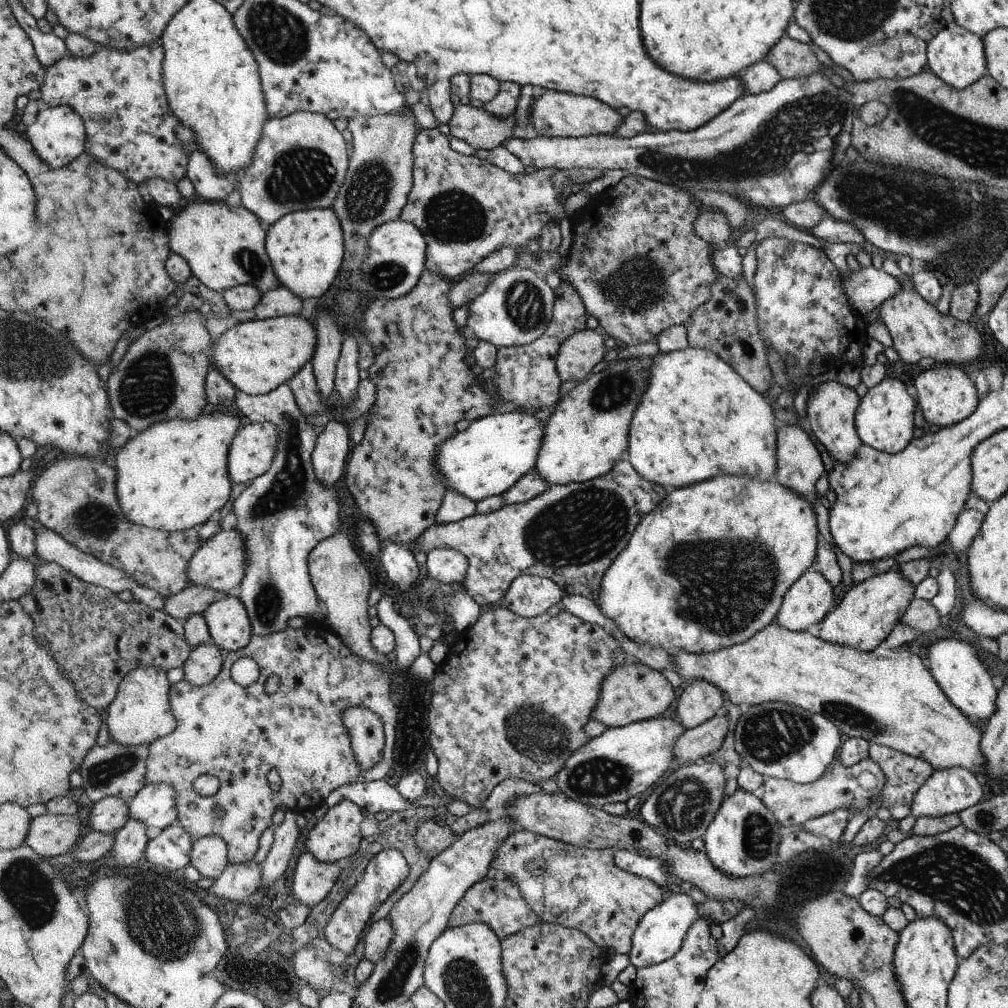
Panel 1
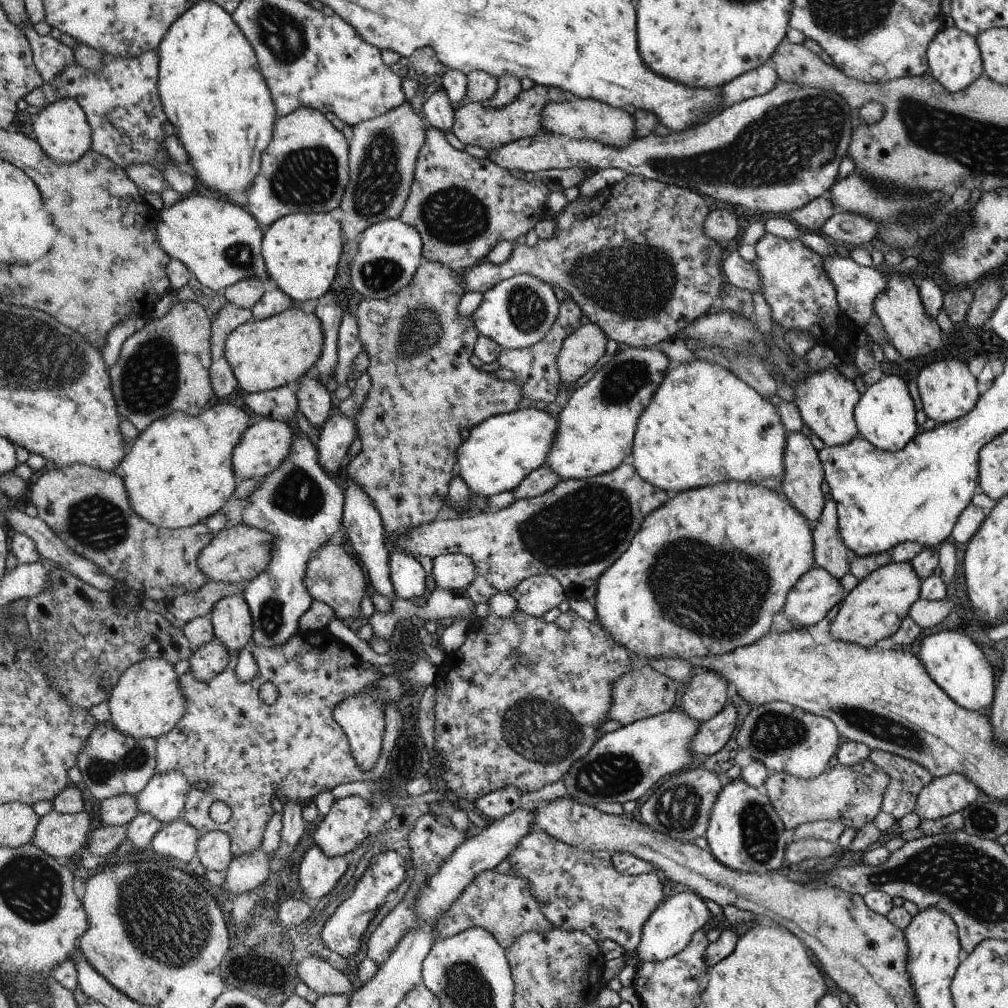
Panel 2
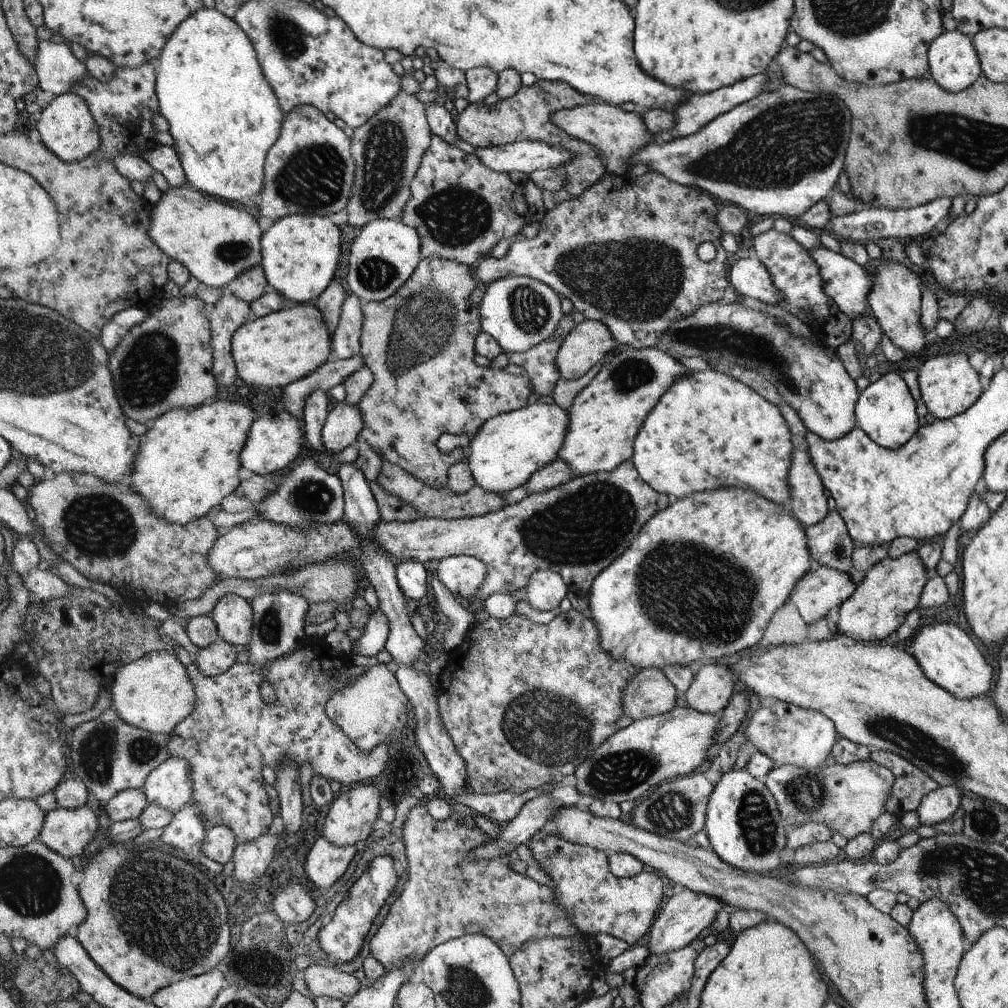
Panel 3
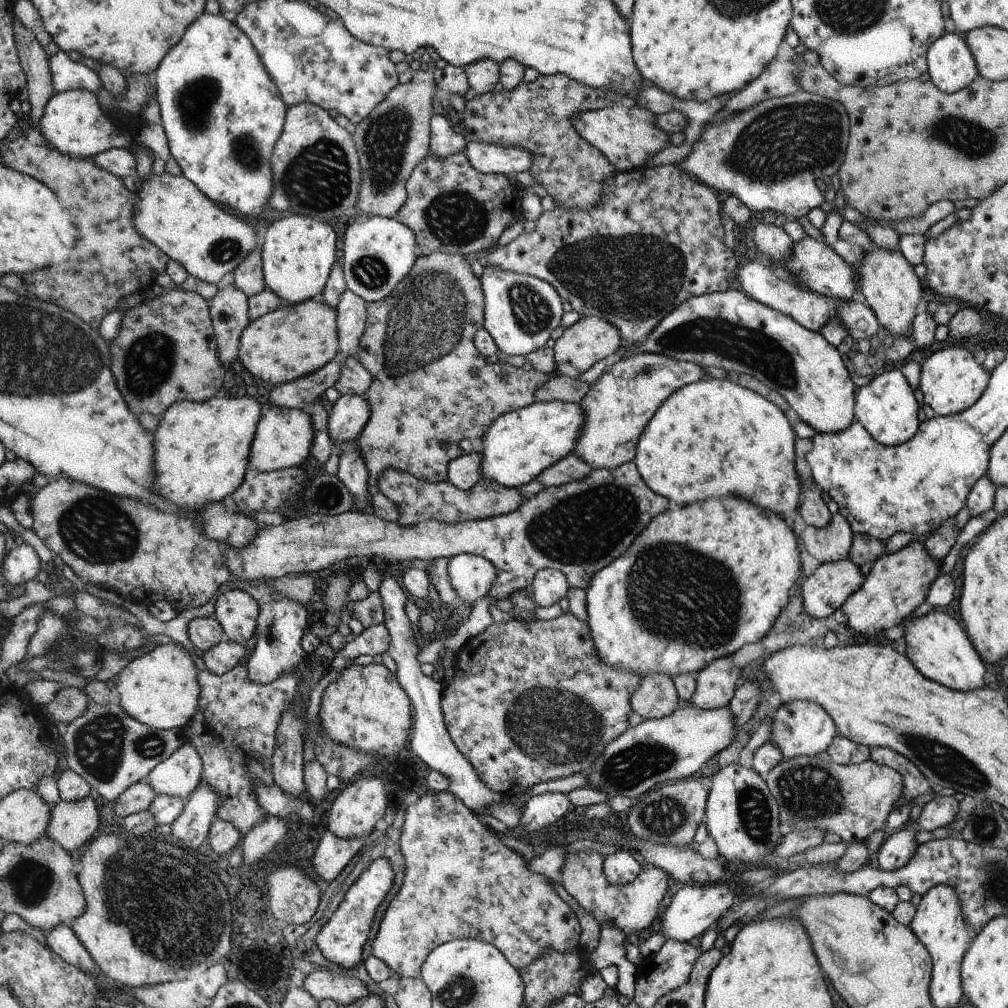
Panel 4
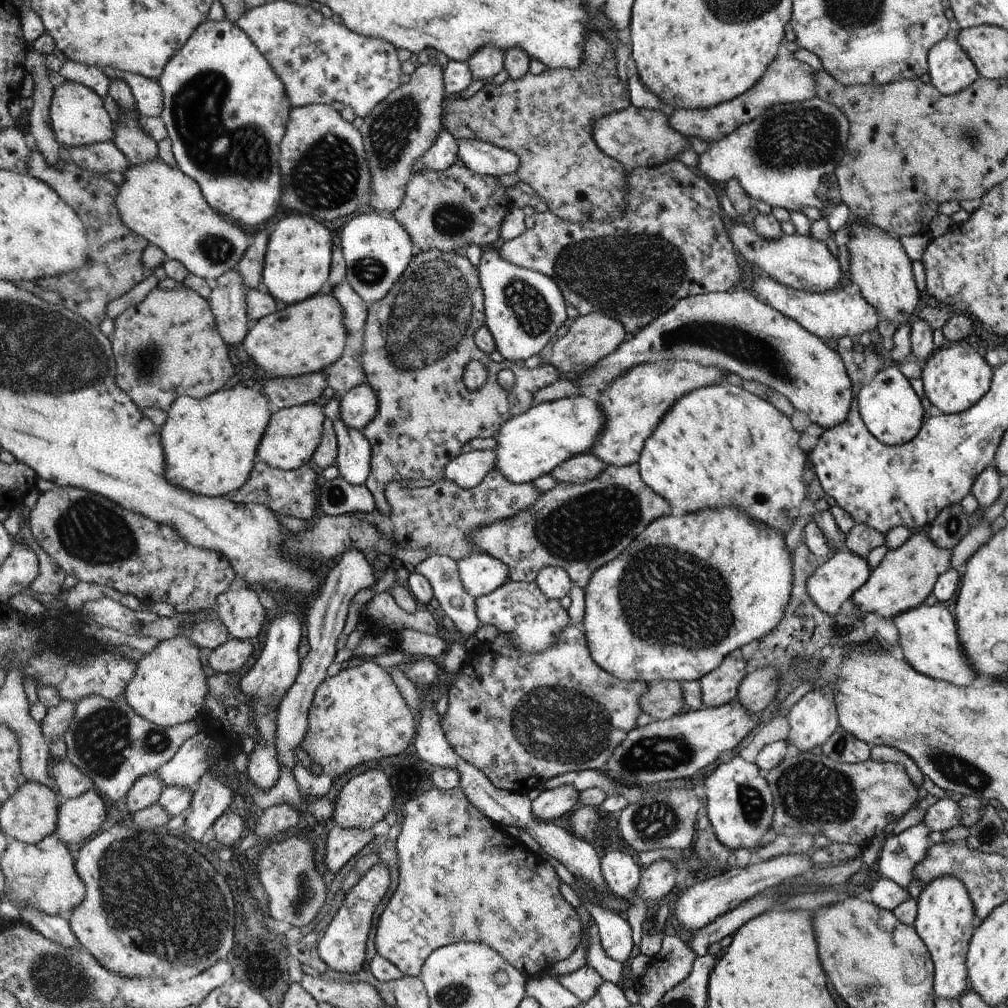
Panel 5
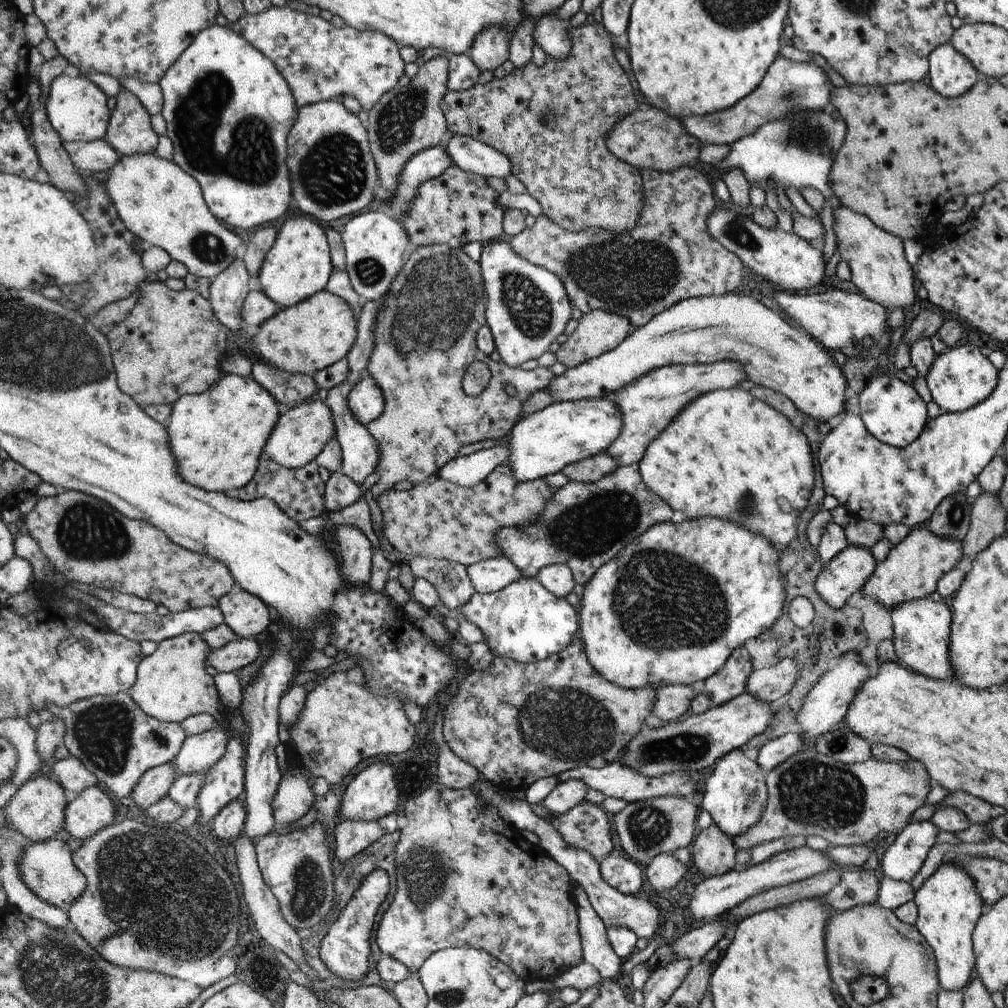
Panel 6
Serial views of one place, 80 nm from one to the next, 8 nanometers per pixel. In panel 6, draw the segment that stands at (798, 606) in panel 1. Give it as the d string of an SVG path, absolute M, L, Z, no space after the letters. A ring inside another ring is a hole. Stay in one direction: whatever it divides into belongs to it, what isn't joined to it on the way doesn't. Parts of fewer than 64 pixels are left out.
M849 545L822 568L814 582L814 590L828 606L842 609L850 596L862 591L873 577L877 564L871 550Z

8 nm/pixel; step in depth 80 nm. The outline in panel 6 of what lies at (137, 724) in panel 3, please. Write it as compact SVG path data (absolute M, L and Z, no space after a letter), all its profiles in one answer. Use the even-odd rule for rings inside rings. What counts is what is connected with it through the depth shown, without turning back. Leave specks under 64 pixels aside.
M186 632L178 637L162 640L156 652L146 656L137 670L137 682L129 689L130 696L145 714L160 722L182 723L198 714L220 716L222 702L216 692L214 678L204 670L210 647L200 634Z

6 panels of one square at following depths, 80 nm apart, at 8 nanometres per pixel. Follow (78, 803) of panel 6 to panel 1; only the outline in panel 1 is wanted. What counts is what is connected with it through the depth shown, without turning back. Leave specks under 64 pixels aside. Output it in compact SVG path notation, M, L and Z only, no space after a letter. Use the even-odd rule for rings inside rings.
M47 813L34 820L26 845L45 858L69 854L82 838L82 828L76 815Z

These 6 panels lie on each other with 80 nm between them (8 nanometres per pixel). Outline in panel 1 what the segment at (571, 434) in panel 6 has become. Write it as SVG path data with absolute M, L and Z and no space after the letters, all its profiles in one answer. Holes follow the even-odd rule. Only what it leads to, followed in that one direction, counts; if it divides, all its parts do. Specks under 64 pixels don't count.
M522 410L478 418L464 432L454 434L453 438L448 438L444 444L438 446L434 470L438 470L438 476L446 483L446 490L456 490L460 492L460 496L472 500L473 503L485 501L486 498L505 494L506 490L517 485L523 476L535 469L543 437L545 437L545 423L538 420L533 412L526 414L526 411Z

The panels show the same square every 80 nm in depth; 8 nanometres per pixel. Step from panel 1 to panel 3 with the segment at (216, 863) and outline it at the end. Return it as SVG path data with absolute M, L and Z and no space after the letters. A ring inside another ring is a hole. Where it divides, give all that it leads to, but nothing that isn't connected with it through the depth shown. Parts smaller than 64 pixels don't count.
M226 826L210 827L205 835L200 855L225 866L236 852L237 836Z

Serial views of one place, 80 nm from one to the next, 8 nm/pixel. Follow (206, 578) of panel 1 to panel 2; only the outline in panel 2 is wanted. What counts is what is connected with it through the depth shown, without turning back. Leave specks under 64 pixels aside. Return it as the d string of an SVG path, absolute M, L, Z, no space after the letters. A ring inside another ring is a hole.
M246 524L223 529L216 536L214 535L210 545L201 551L197 563L198 568L212 582L222 582L224 584L246 583L248 580L256 578L258 574L266 572L268 562L272 560L272 554L270 554L272 540L274 540L274 536L270 536L270 532L252 528L252 526L246 526Z

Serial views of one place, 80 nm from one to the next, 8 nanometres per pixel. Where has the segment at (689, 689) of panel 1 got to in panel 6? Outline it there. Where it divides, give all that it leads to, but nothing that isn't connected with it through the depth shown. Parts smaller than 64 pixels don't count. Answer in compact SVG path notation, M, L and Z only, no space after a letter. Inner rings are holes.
M743 645L734 650L729 661L718 670L718 673L701 683L704 695L710 698L710 708L725 705L726 702L733 700L734 696L745 693L746 680L751 673L750 656Z

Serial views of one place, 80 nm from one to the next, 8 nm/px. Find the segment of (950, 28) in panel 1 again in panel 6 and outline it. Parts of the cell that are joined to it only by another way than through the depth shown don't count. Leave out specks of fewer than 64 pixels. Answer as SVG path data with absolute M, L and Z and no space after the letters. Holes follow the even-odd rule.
M951 43L938 46L929 58L930 86L945 98L957 98L977 85L978 72Z

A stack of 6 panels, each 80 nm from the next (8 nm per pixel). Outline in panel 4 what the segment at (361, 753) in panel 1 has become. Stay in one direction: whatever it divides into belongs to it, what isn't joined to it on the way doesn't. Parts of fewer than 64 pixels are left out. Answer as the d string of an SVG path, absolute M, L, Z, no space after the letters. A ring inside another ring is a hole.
M378 659L368 666L354 664L347 667L322 694L318 712L322 734L328 734L332 742L342 742L348 748L364 750L368 754L390 756L400 752L410 732L412 710L409 696L396 678L384 664L378 664Z

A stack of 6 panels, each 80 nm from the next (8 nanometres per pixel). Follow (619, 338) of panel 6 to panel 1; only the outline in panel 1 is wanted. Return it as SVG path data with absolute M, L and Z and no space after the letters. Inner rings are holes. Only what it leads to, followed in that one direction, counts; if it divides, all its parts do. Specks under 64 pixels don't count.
M586 329L574 334L561 346L557 358L557 372L562 384L588 378L590 370L604 358L604 354L604 340L596 329Z

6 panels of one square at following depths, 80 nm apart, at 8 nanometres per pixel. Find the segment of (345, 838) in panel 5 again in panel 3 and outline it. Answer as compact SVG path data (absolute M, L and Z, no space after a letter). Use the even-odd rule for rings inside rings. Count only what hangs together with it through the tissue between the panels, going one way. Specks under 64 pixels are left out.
M318 838L306 856L304 872L308 881L315 887L328 888L332 886L348 868L352 858L356 856L356 846L330 846L326 838Z

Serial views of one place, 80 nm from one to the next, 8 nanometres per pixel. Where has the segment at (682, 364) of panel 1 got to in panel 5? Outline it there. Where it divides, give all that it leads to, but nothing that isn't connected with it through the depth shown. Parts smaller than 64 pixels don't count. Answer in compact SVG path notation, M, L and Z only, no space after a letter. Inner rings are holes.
M718 383L702 387L692 392L689 392L680 401L676 401L669 413L660 421L658 428L653 432L653 436L645 442L642 449L640 460L637 465L640 467L641 479L656 493L665 498L670 506L682 508L684 512L695 513L704 509L725 508L726 506L738 506L740 511L746 510L746 514L750 514L750 518L757 520L759 523L765 523L768 527L773 527L774 530L781 531L781 534L786 536L787 532L792 528L798 514L800 514L800 504L806 498L806 486L802 482L802 454L804 454L804 468L806 468L806 453L800 444L800 433L796 432L790 424L790 420L784 416L782 411L766 399L758 398L758 395L752 394L743 387L734 386L730 383Z

